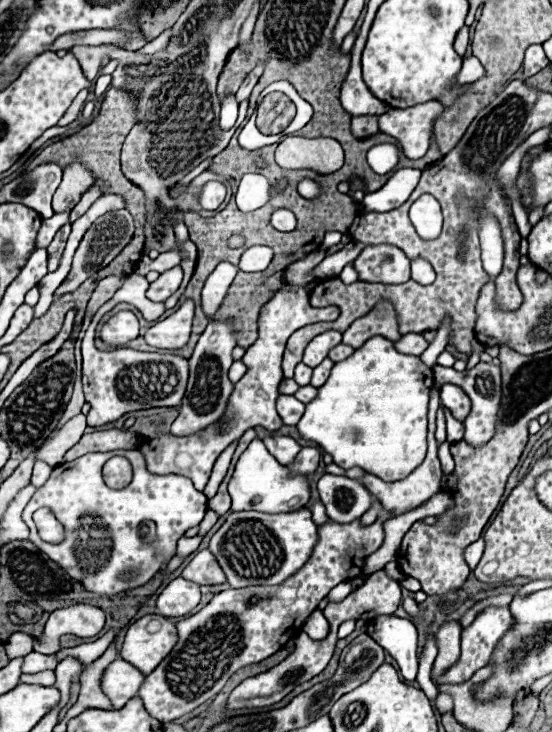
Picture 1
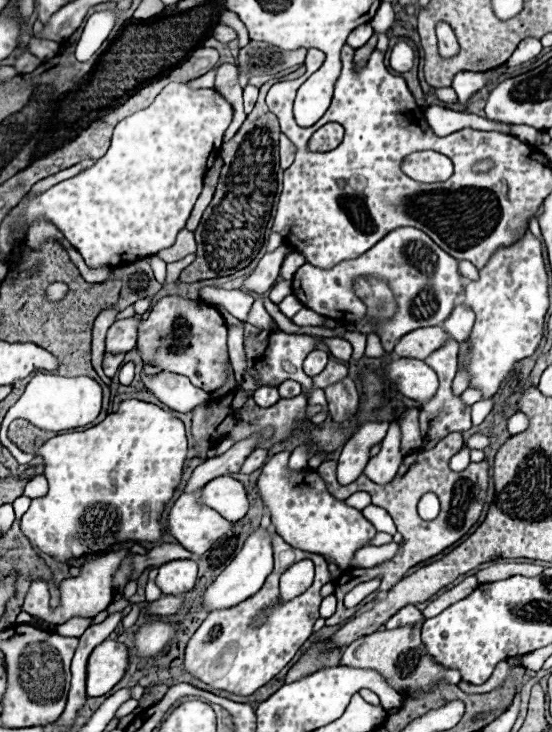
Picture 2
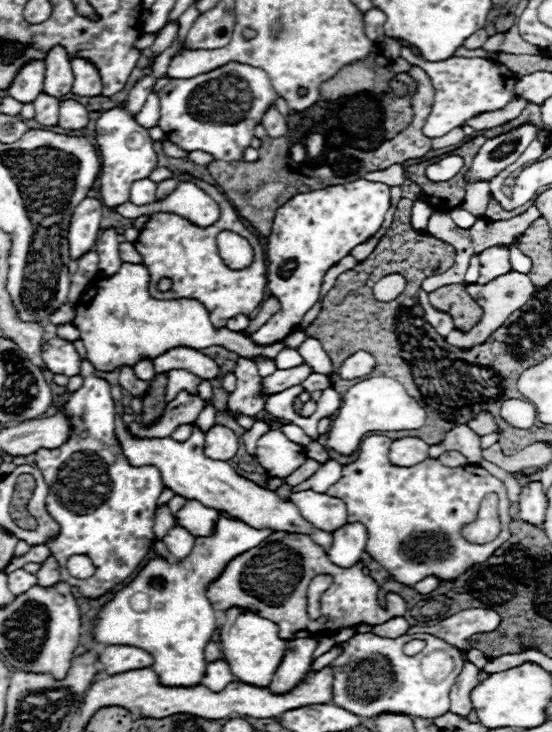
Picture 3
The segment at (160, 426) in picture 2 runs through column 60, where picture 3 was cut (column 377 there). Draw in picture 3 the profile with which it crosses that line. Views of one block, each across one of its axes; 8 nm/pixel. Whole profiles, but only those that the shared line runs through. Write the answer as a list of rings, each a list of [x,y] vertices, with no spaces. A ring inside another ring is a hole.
[[[366,436],[360,442],[360,450],[356,454],[356,460],[342,466],[342,478],[328,488],[330,496],[340,496],[348,508],[348,522],[362,522],[368,530],[368,544],[366,552],[400,584],[414,586],[416,582],[424,580],[426,576],[436,576],[440,582],[458,580],[468,568],[474,564],[480,564],[488,560],[500,544],[504,544],[510,538],[510,498],[506,494],[504,484],[488,474],[486,470],[478,470],[480,474],[470,472],[466,466],[448,468],[440,464],[438,458],[426,458],[424,462],[416,466],[394,466],[388,458],[390,450],[390,438],[386,436]],[[488,492],[498,492],[500,496],[500,518],[502,518],[502,532],[496,540],[490,544],[472,544],[462,536],[462,528],[476,520],[482,496]]]

